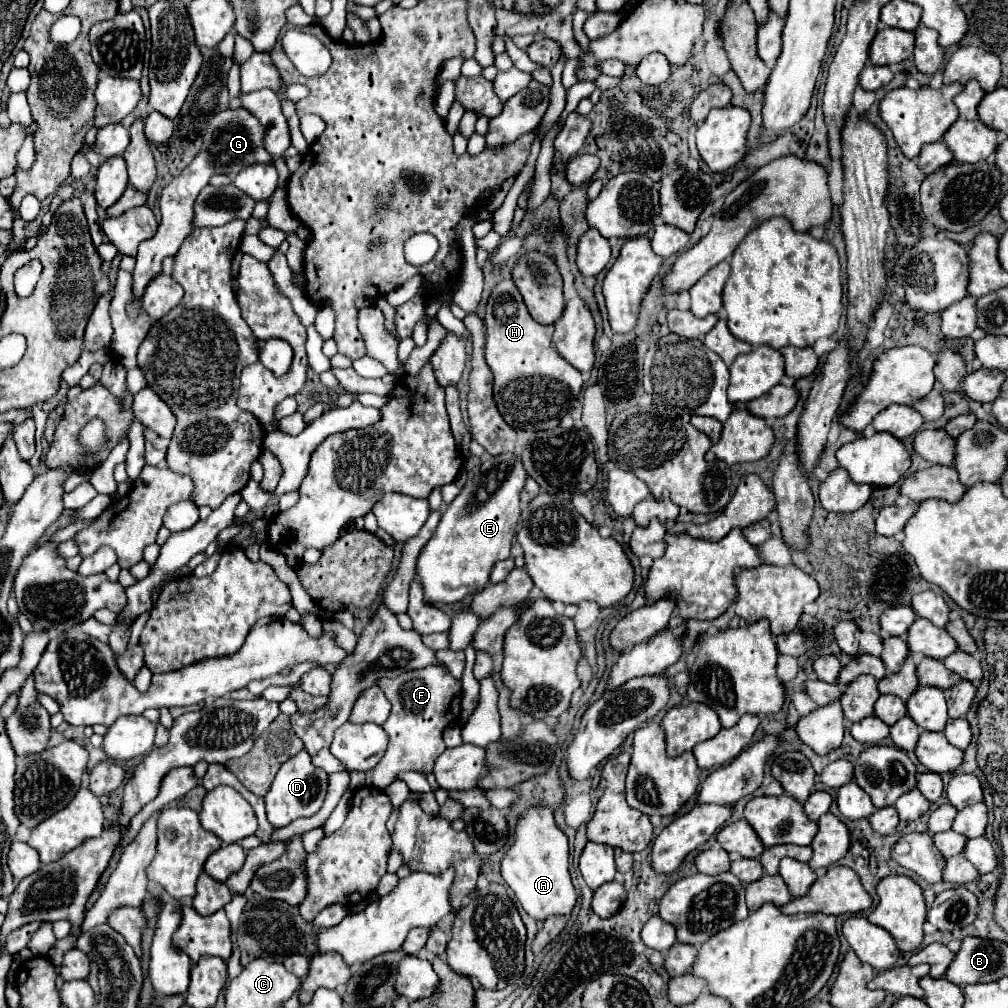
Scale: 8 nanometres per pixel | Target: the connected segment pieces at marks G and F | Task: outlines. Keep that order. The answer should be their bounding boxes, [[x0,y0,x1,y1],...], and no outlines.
[[126,107,272,319],[365,665,462,790]]

